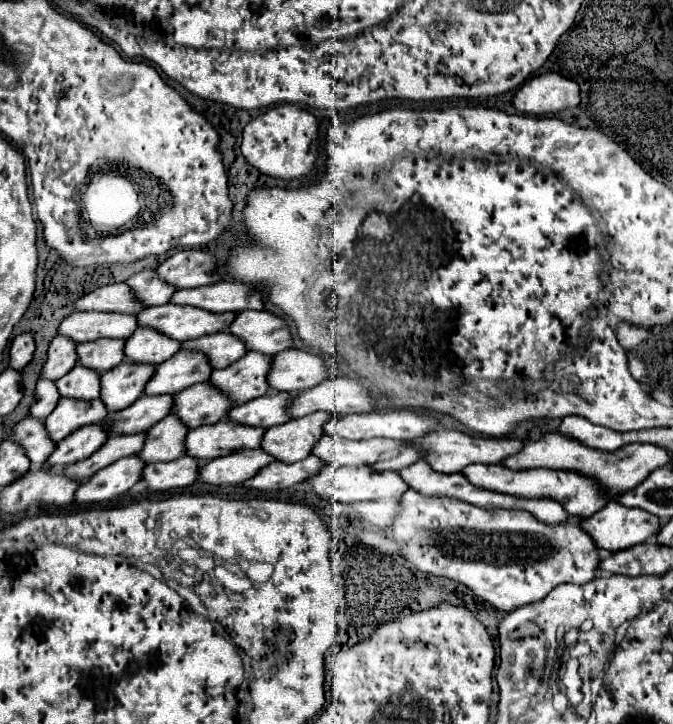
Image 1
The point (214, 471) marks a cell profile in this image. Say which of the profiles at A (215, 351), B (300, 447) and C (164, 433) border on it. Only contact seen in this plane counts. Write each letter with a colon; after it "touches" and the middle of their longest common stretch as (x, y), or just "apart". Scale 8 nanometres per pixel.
A: apart
B: touches (265, 453)
C: apart

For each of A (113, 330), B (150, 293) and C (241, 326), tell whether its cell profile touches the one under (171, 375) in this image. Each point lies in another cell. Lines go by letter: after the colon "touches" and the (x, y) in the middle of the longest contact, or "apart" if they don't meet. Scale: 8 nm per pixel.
A: apart
B: apart
C: apart

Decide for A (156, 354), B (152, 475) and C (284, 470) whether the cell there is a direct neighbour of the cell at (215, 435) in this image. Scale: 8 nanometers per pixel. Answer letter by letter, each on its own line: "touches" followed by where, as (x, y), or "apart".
A: apart
B: touches (191, 458)
C: apart

